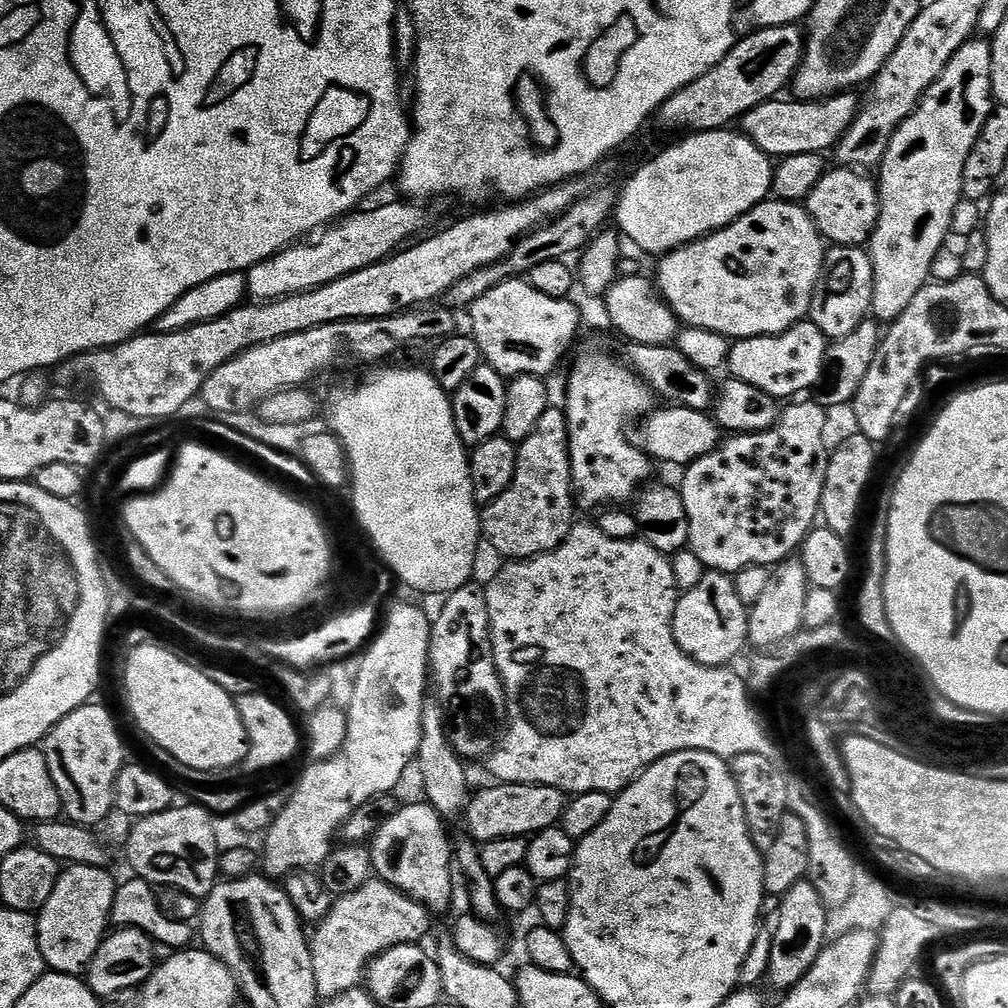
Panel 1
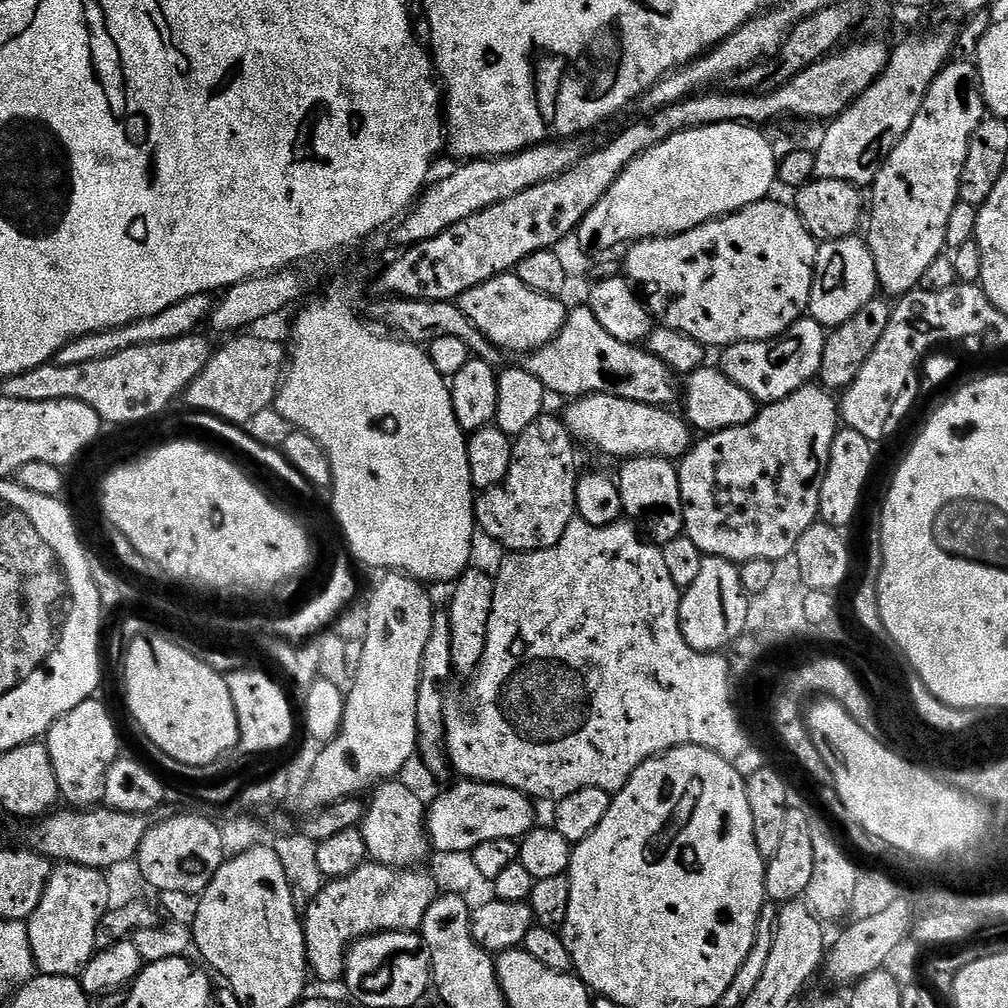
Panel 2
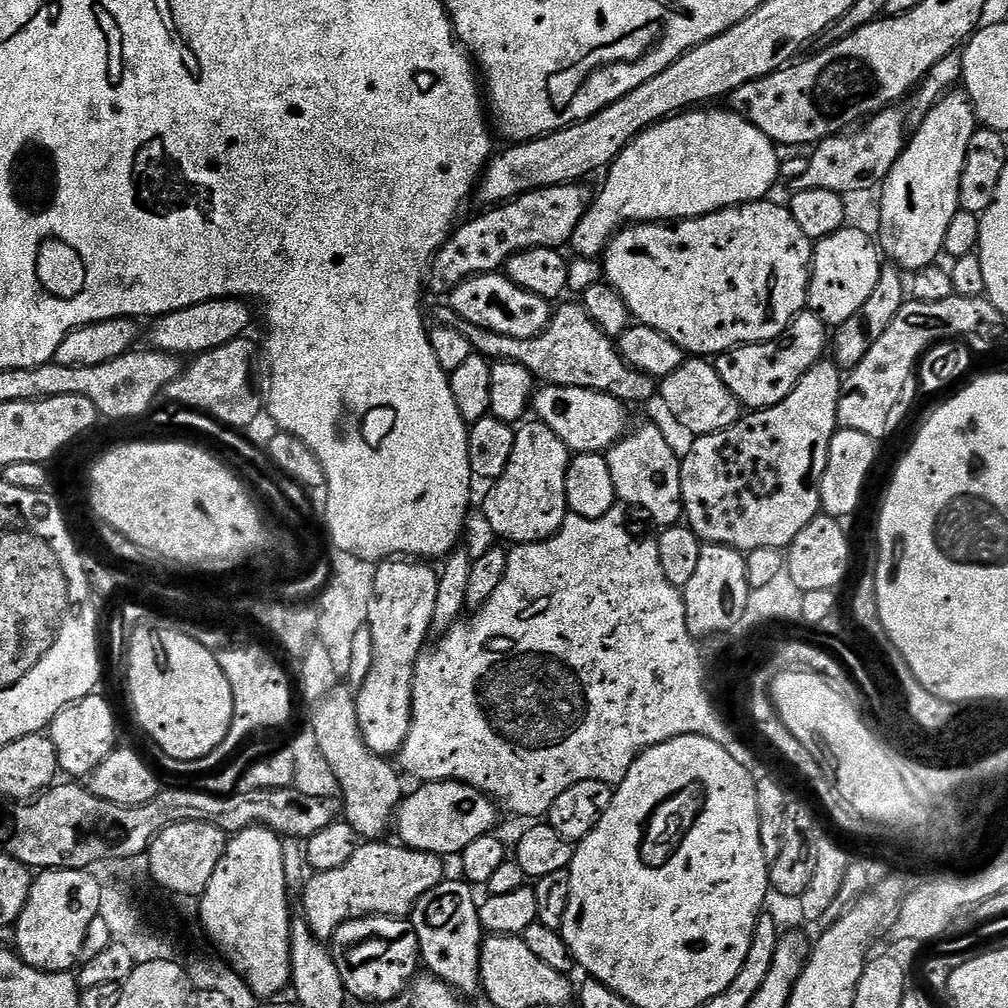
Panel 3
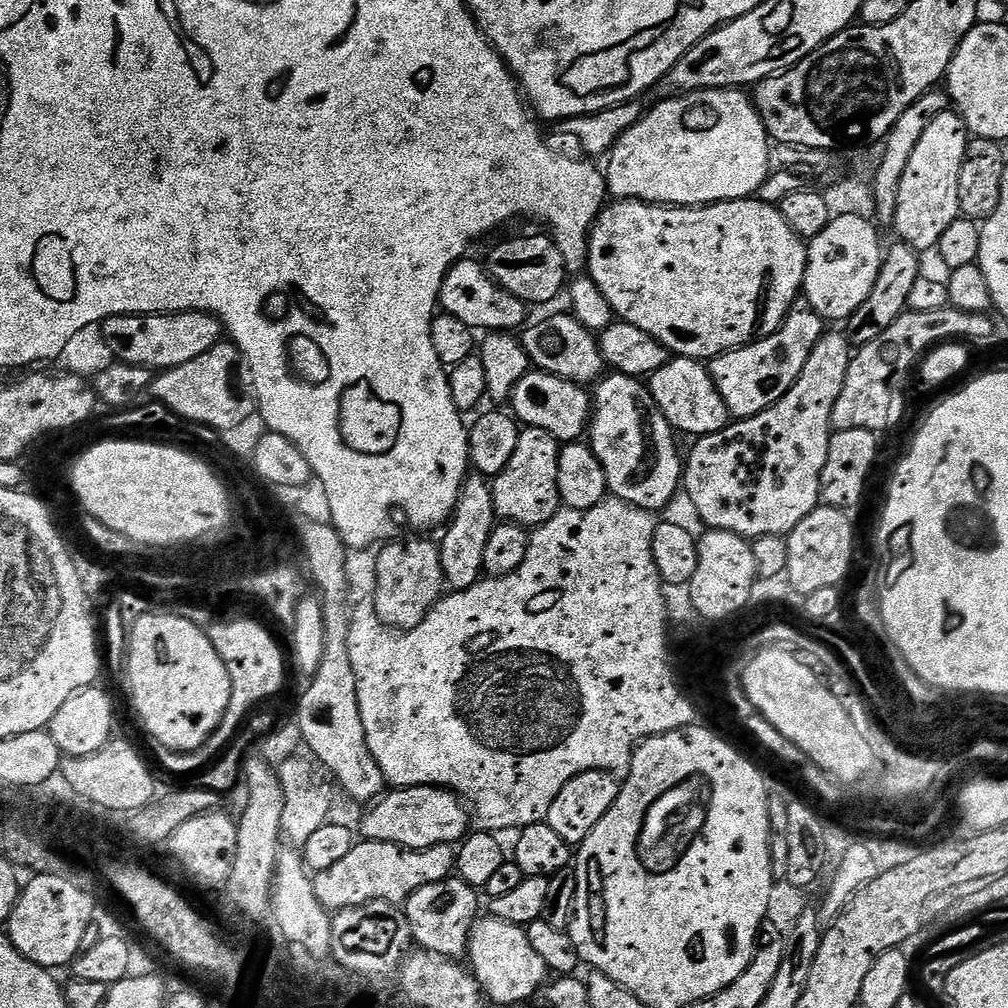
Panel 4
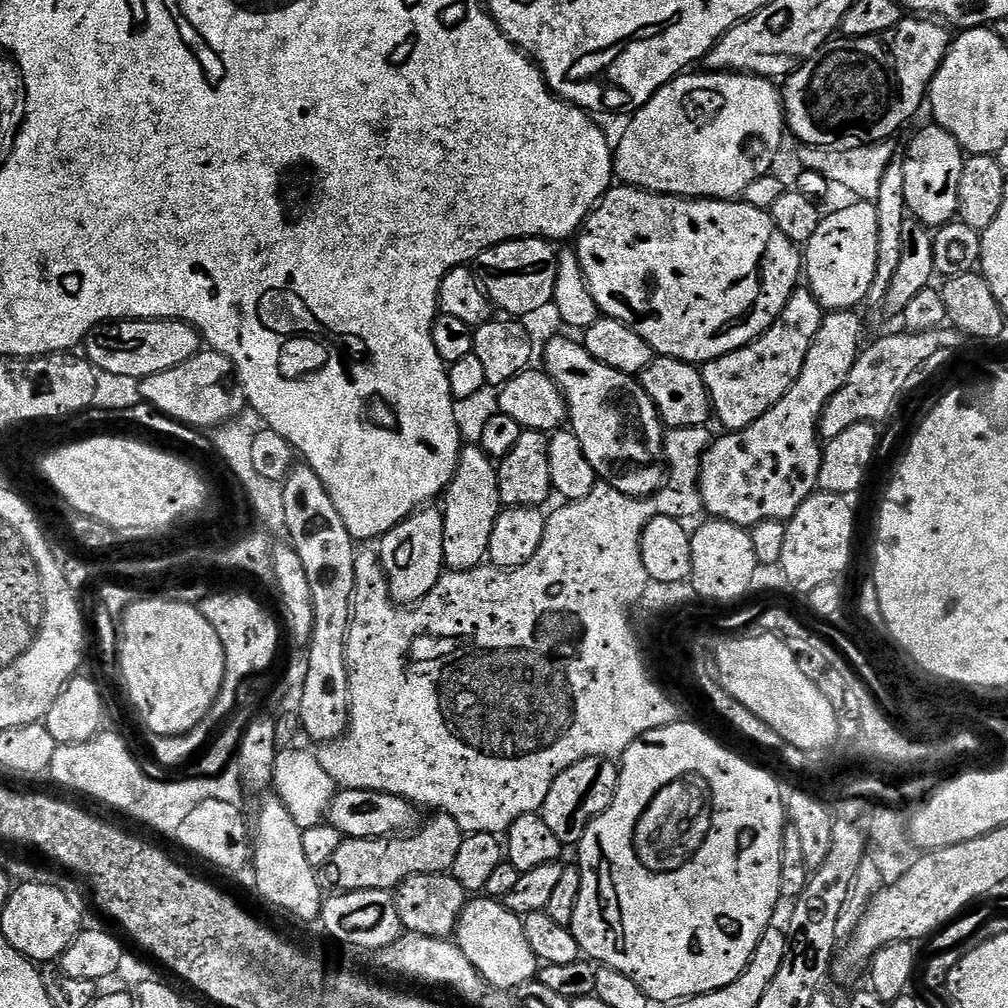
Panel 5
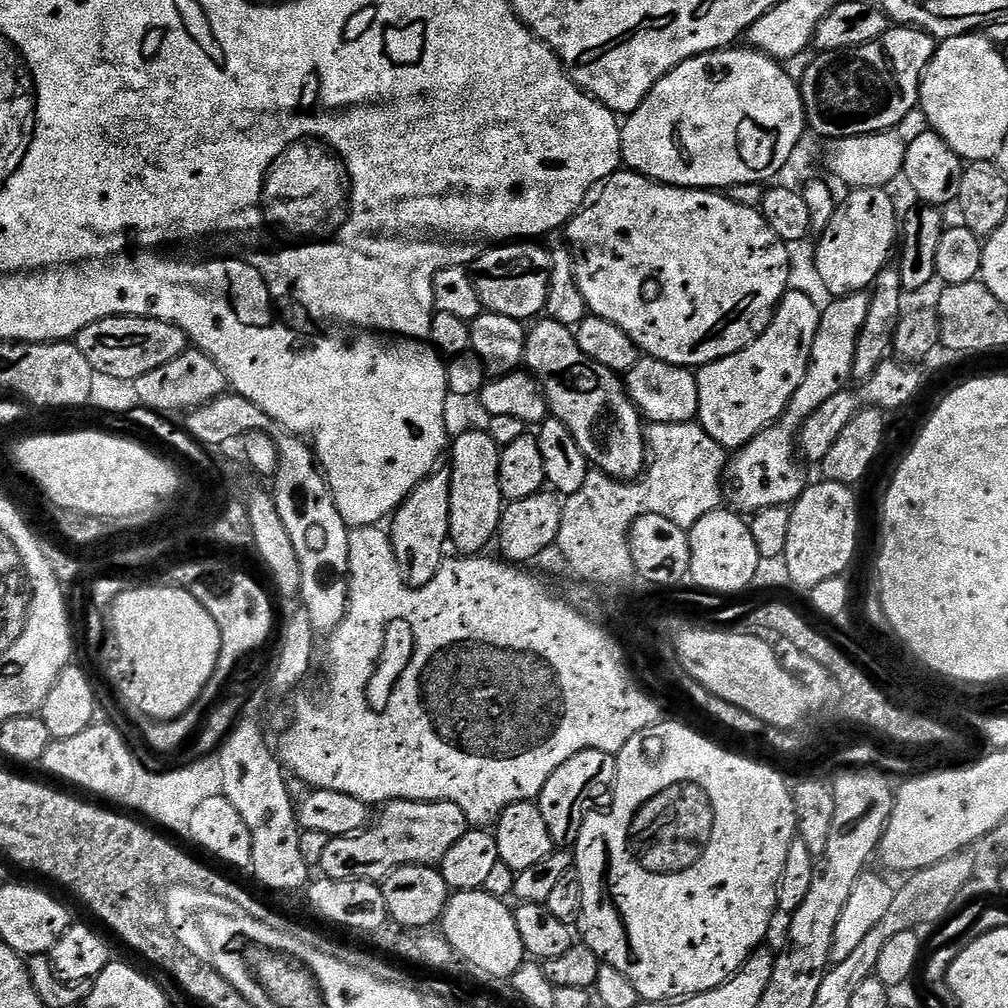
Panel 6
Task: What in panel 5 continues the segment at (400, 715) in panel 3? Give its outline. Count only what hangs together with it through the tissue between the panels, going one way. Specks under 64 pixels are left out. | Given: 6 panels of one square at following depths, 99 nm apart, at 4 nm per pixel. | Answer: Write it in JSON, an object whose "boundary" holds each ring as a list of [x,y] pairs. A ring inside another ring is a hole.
{"boundary":[[[425,506],[404,519],[398,526],[391,528],[378,544],[380,564],[388,580],[388,592],[397,606],[415,606],[434,590],[446,569],[444,566],[444,514],[439,507]]]}

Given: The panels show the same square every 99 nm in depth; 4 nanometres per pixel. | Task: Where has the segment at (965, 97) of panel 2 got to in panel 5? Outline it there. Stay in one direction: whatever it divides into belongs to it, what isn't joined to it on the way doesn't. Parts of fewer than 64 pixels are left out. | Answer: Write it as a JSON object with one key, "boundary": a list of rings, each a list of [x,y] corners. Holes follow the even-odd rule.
{"boundary":[[[924,128],[908,144],[908,153],[902,156],[906,178],[906,206],[909,213],[929,229],[935,230],[951,221],[960,211],[958,206],[958,182],[962,182],[962,170],[966,153],[960,143],[944,128]]]}

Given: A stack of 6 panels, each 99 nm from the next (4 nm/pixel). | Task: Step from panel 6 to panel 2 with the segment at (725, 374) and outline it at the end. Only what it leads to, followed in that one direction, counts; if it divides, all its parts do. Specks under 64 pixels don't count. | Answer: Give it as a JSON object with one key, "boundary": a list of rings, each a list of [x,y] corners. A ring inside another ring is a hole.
{"boundary":[[[801,318],[794,321],[785,332],[772,340],[743,340],[740,344],[727,345],[719,353],[721,356],[718,367],[720,371],[726,374],[726,378],[730,378],[730,382],[738,382],[738,386],[742,386],[742,390],[750,393],[756,401],[781,400],[790,394],[794,394],[804,385],[813,383],[819,377],[825,335],[826,330],[818,321],[811,318]]]}

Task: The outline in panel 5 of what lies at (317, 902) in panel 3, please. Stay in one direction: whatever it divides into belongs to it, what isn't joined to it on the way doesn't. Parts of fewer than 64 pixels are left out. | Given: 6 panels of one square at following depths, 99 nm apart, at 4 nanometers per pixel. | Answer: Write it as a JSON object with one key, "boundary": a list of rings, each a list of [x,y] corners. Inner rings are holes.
{"boundary":[[[436,814],[433,817],[429,824],[427,821],[411,834],[382,840],[344,839],[330,865],[332,880],[337,884],[335,887],[342,892],[358,892],[367,888],[392,892],[411,876],[451,873],[454,858],[458,858],[458,850],[466,834],[452,816]]]}

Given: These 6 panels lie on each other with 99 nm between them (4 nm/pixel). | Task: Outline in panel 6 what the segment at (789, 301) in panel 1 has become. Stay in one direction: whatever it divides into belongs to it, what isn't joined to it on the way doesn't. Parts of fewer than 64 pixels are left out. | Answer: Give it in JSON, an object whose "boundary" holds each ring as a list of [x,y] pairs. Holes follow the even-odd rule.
{"boundary":[[[617,170],[613,176],[604,181],[595,196],[591,202],[585,203],[566,225],[568,247],[572,250],[578,290],[582,290],[582,298],[588,303],[591,315],[606,318],[606,322],[614,322],[614,326],[626,330],[626,334],[638,345],[644,356],[652,356],[667,364],[693,370],[699,370],[710,362],[721,360],[742,350],[764,333],[766,326],[772,321],[772,313],[779,306],[780,299],[790,288],[788,284],[790,248],[778,238],[778,234],[774,234],[774,230],[770,230],[763,212],[755,208],[738,206],[738,202],[730,202],[727,195],[716,190],[676,188],[672,184],[657,184],[655,180],[631,170]]]}

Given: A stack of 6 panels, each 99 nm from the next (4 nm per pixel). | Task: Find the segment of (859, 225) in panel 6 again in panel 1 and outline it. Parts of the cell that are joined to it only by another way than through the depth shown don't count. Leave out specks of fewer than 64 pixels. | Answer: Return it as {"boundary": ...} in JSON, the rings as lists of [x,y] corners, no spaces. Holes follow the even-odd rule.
{"boundary":[[[832,246],[824,253],[820,280],[812,295],[810,323],[829,341],[846,338],[863,320],[869,319],[874,294],[872,257],[860,246]]]}

